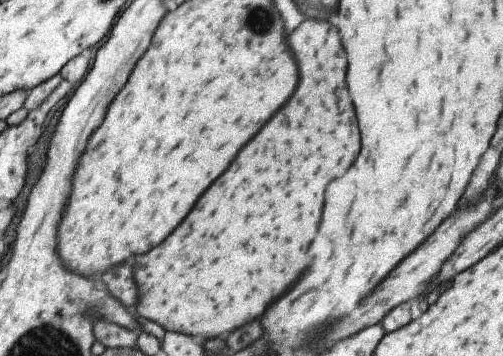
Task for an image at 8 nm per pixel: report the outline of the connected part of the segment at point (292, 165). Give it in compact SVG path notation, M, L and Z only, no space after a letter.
M307 18L287 37L287 45L293 51L295 61L297 61L297 69L299 69L299 83L297 83L297 89L293 91L293 95L289 97L289 101L259 129L259 133L253 139L249 139L239 149L239 153L235 155L231 165L205 189L205 193L201 195L201 203L193 205L189 215L177 225L177 229L173 229L173 233L165 239L165 243L159 243L151 251L133 257L133 281L135 281L137 293L139 293L138 300L134 305L135 311L138 317L154 321L166 332L185 333L188 336L197 335L197 337L209 339L209 337L219 337L221 333L229 333L229 331L233 331L233 329L237 329L237 327L241 327L253 319L259 319L263 315L263 311L267 309L267 305L271 301L275 301L287 287L291 287L291 283L295 283L299 279L299 275L305 271L305 267L309 265L309 255L305 255L305 253L307 253L309 241L313 239L313 235L317 231L317 223L321 217L319 209L323 203L323 187L329 179L343 175L359 151L359 133L357 133L357 125L355 125L353 105L351 105L351 99L349 99L347 89L345 89L347 61L345 61L345 51L341 47L337 29L325 21Z

